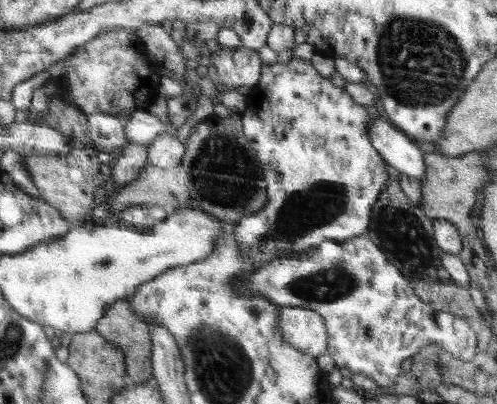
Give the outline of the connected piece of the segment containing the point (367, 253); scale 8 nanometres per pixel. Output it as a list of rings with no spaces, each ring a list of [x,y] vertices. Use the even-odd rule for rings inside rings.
[[[368,233],[347,240],[325,240],[307,252],[284,255],[258,268],[251,279],[237,278],[235,286],[240,294],[260,294],[281,307],[313,309],[320,313],[328,325],[328,353],[336,366],[348,368],[353,374],[369,376],[382,388],[392,386],[396,378],[402,376],[401,362],[416,355],[427,344],[439,344],[466,363],[476,358],[479,351],[478,330],[467,318],[435,310],[432,305],[421,302],[403,274],[375,246]]]

